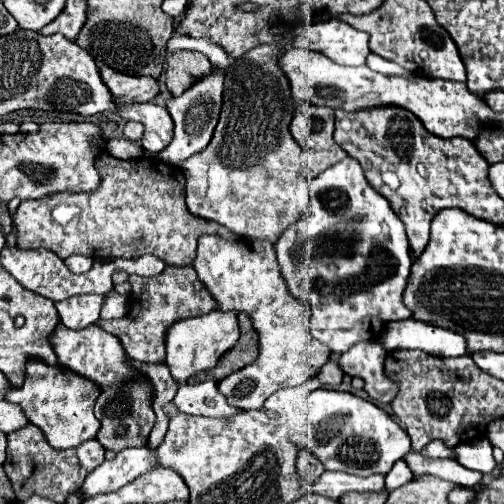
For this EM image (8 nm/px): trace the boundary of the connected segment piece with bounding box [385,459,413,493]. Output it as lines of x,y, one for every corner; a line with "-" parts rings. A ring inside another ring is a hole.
403,459
395,462
390,472
385,477
386,489
389,493
403,486
413,479
413,475
407,475
407,464

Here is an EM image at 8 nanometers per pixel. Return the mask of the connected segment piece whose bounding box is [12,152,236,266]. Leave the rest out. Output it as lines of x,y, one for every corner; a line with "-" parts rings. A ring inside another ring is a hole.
104,152
104,154
102,154
102,156
100,156
100,158
96,158
96,170
98,170
98,172
100,172
100,188
98,188
98,190
96,190
96,192
60,192
60,194
56,194
56,196
44,196
44,200
24,200
24,202
20,202
20,206
18,206
18,208
16,208
16,212
14,212
14,214
12,214
12,224
14,224
14,226
16,226
16,246
18,246
18,248
24,248
24,250
30,250
30,248
46,248
46,250
52,250
52,252
54,252
54,254
56,254
56,256
60,256
60,258
62,258
62,260
66,260
66,258
68,258
68,256
72,256
72,254
82,254
82,256
90,256
90,258
94,258
94,260
100,260
100,258
110,258
110,256
112,256
112,258
138,258
138,256
142,256
142,254
154,254
154,256
158,256
158,258
162,258
162,260
164,260
164,262
166,262
166,264
172,264
172,266
190,266
190,264
192,264
192,260
194,260
194,256
196,256
196,240
198,240
198,236
202,236
202,234
218,234
218,236
222,236
222,238
226,238
226,240
234,240
234,238
236,238
236,236
234,236
234,234
232,234
232,232
230,232
230,230
226,230
226,228
224,228
224,226
220,226
220,224
216,224
216,222
210,222
210,220
204,220
204,218
198,218
198,216
192,216
192,214
190,214
190,212
188,212
188,208
186,208
186,204
184,204
184,174
182,174
182,170
180,170
180,168
176,168
176,166
170,166
170,164
162,164
162,160
160,160
160,158
136,158
136,160
118,160
118,158
112,158
112,156
110,156
110,154
106,154
106,152
-
60,202
74,202
74,204
78,204
78,206
80,206
80,208
82,208
82,212
81,212
81,209
80,209
80,208
79,208
79,207
78,207
78,206
76,206
76,205
73,205
73,204
60,204

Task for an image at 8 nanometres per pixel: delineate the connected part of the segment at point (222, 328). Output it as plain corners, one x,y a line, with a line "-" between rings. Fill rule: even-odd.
214,310
210,314
202,314
196,318
186,318
174,322
166,332
166,366
170,368
172,378
178,384
184,384
190,376
210,370
232,344
236,344
238,332
238,314
236,312
220,312

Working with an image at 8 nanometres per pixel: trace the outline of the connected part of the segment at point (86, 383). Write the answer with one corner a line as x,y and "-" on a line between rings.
30,360
26,364
26,380
22,388
12,388
6,392
6,400
22,406
26,420
42,430
52,448
64,450
74,448
86,440
92,440
100,430
100,422
94,416
94,402
100,388
88,378
64,368
40,364
40,360

